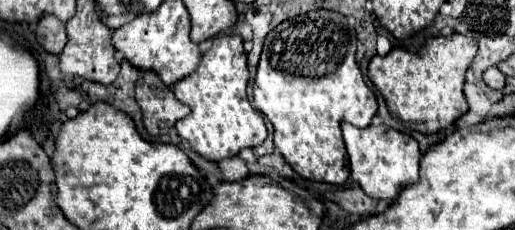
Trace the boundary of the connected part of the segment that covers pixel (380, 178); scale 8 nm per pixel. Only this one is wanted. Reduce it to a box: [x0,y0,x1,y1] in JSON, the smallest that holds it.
[342,122,420,200]

